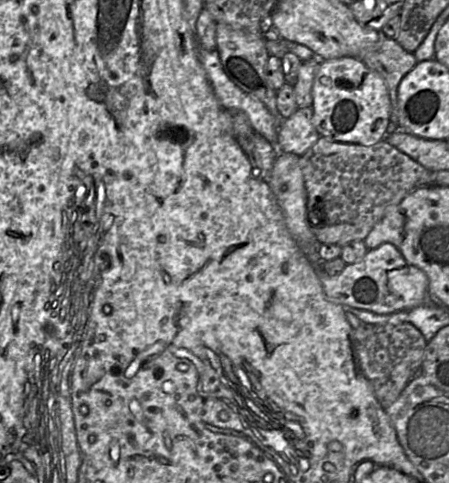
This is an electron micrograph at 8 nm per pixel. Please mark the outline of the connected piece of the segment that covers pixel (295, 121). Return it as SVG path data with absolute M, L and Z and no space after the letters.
M299 108L284 119L277 132L277 149L280 152L302 156L320 138L312 123L312 108Z

